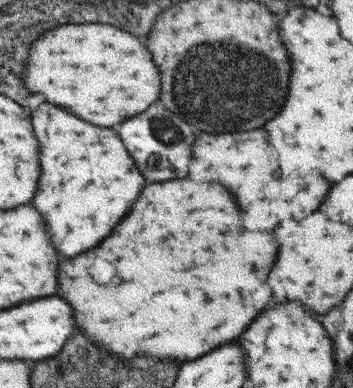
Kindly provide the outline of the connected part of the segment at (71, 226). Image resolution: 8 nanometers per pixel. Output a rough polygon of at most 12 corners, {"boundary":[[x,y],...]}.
{"boundary":[[43,104],[43,214],[63,256],[99,246],[145,188],[119,134]]}

